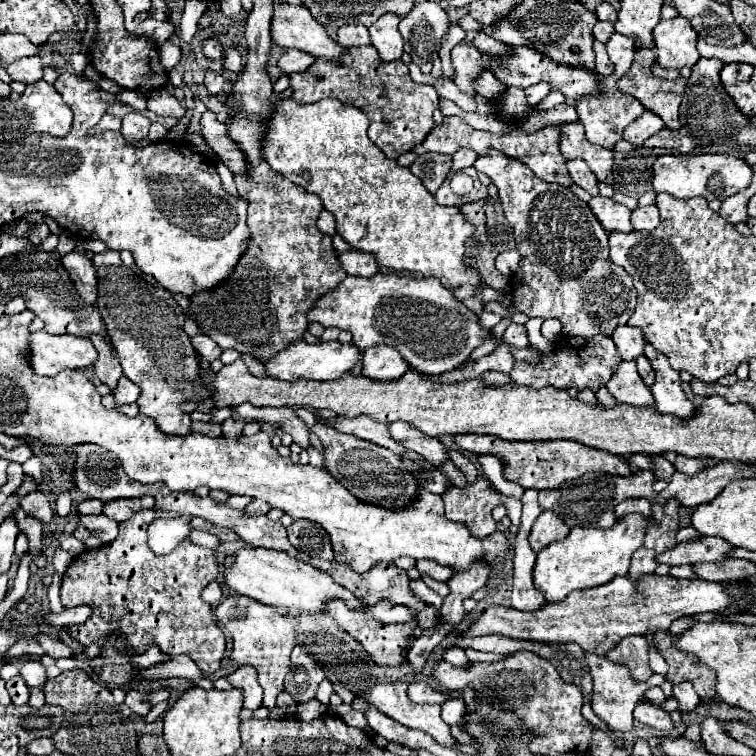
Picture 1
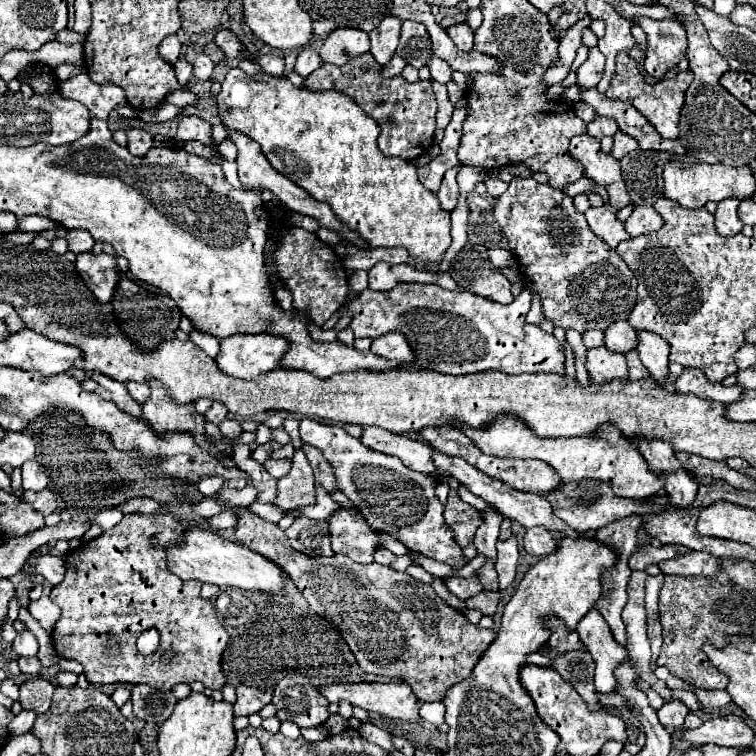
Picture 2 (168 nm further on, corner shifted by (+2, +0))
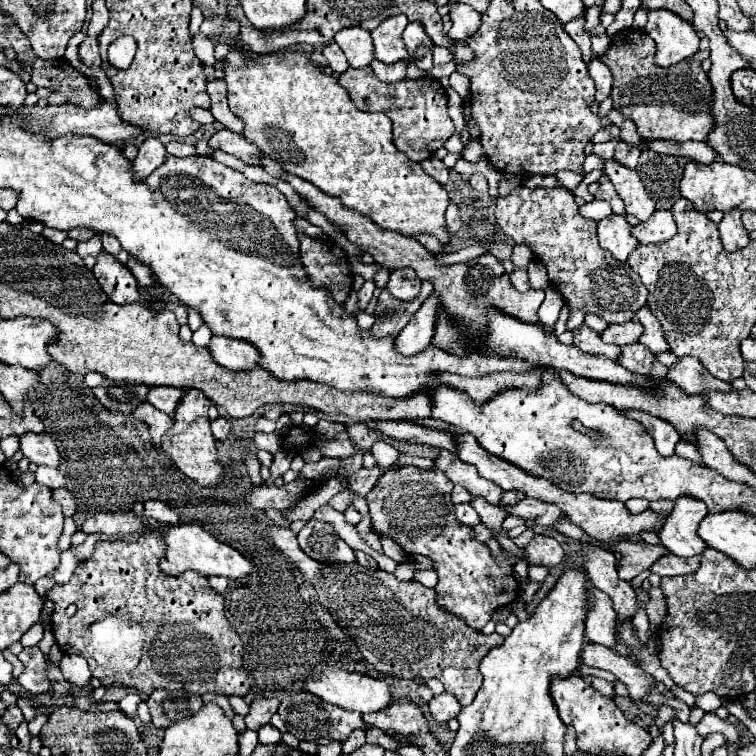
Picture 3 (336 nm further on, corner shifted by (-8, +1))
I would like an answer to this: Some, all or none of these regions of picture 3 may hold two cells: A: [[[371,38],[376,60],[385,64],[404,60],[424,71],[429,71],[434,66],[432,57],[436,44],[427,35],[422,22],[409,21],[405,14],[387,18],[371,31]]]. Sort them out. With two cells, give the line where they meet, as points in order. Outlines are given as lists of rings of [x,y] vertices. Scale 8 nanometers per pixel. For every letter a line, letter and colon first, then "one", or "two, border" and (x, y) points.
A: two, border (409, 21), (402, 32), (402, 40), (406, 47), (407, 59), (409, 61)

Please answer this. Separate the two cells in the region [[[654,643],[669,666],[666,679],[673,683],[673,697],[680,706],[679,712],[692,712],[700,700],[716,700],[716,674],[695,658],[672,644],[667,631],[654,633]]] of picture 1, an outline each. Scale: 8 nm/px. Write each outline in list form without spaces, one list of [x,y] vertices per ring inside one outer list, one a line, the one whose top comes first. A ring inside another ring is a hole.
[[[667,631],[654,633],[654,643],[660,655],[669,666],[666,679],[673,684],[691,681],[700,700],[716,700],[716,674],[695,658],[695,655],[682,651],[672,644],[672,635]]]
[[[683,681],[673,684],[673,697],[677,699],[680,706],[679,712],[692,712],[700,702],[698,693],[692,686],[691,681]]]

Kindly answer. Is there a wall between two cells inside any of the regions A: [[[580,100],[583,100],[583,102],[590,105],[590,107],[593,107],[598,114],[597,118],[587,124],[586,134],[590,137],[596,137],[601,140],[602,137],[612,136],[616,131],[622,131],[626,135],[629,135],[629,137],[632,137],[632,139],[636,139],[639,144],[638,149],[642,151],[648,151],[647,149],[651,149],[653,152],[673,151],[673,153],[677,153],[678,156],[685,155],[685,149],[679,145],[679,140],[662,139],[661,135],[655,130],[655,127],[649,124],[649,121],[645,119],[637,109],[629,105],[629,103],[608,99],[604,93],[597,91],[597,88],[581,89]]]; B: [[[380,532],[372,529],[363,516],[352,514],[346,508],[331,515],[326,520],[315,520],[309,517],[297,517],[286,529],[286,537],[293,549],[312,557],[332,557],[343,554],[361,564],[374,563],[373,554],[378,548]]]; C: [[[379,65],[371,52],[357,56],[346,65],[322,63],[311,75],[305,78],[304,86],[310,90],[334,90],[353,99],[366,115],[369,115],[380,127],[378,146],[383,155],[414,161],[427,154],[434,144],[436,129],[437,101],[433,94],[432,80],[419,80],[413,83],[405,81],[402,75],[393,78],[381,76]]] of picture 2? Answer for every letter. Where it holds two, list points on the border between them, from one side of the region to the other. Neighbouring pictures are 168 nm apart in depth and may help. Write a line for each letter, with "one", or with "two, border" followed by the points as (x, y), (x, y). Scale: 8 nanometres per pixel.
A: two, border (598, 115), (602, 114), (611, 118), (616, 123), (618, 130)
B: two, border (327, 520), (331, 547), (336, 553)
C: one

